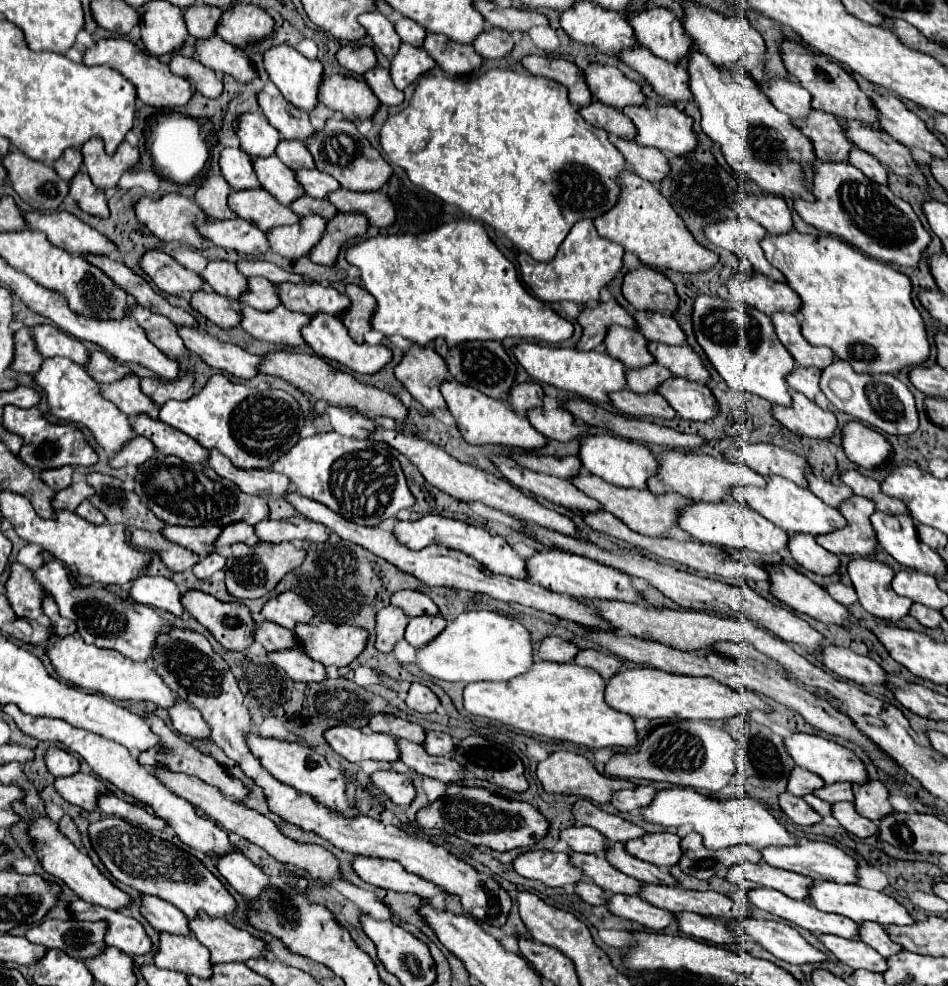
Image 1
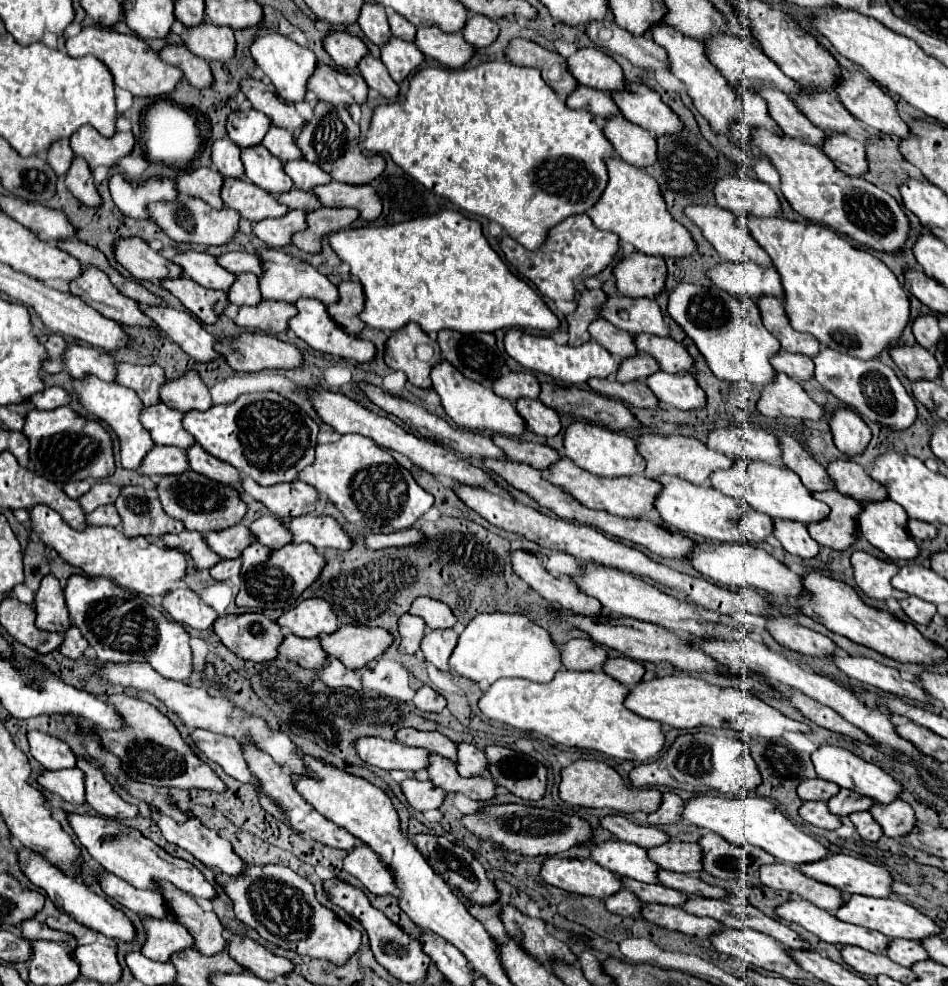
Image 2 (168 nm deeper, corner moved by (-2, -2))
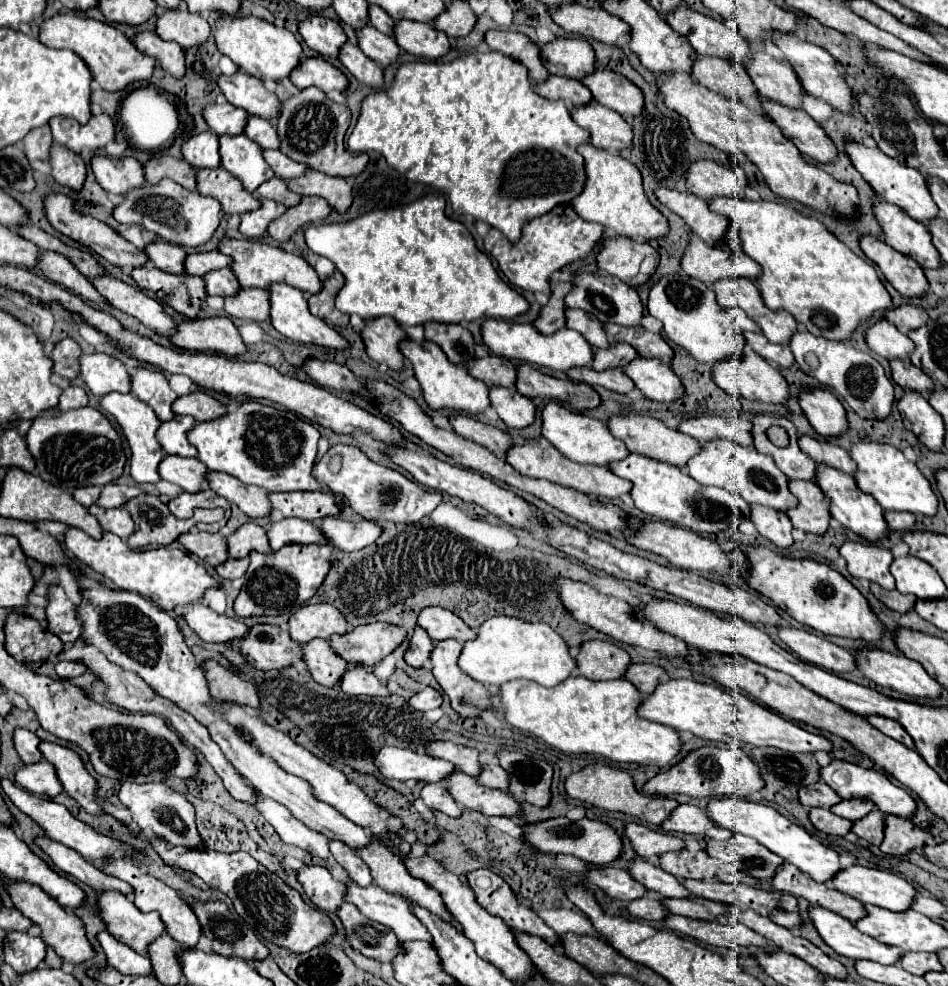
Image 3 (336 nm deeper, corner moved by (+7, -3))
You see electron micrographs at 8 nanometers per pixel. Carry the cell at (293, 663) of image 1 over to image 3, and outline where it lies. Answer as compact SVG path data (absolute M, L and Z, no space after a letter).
M352 664L348 666L348 672L344 672L336 688L340 688L344 694L350 694L350 696L360 696L360 694L388 696L390 694L386 686L372 672L368 672L364 666L352 666Z

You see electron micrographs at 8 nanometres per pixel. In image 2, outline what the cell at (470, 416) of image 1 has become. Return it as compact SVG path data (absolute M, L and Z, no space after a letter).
M441 361L441 363L437 363L437 367L433 365L433 369L431 369L431 381L435 385L435 391L441 397L441 405L445 409L445 413L459 427L473 429L473 431L485 431L487 429L487 431L509 435L509 437L521 435L525 431L523 419L517 415L515 405L509 399L499 397L493 389L487 389L481 383L465 379L461 375L461 371L457 371L449 361Z

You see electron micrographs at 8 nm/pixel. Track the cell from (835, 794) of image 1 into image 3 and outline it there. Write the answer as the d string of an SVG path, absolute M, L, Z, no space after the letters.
M850 798L850 800L842 800L840 804L834 804L830 810L832 810L836 816L848 818L848 820L860 820L860 818L864 818L872 808L874 808L874 804L872 804L870 800Z

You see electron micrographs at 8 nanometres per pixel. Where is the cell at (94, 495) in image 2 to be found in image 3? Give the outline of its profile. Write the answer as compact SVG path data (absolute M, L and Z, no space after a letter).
M106 484L102 486L102 492L96 500L98 506L104 506L104 508L118 508L120 504L124 504L126 500L134 498L142 494L140 488L134 488L134 486L120 486L120 484Z

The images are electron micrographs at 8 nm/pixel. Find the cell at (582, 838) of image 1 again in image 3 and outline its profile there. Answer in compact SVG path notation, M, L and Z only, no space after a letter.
M634 858L628 862L626 872L640 884L644 884L648 890L656 890L664 898L686 898L690 896L688 890L668 872L664 872L660 866L654 866L646 862L644 858Z

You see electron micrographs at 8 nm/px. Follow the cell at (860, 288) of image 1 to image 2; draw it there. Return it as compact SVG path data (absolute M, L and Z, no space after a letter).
M745 215L743 219L781 275L785 311L793 329L811 333L819 343L859 359L877 359L883 349L899 341L905 325L909 323L909 299L885 263L867 251L853 247L835 231L819 223L799 223L783 217L763 219L755 215Z

